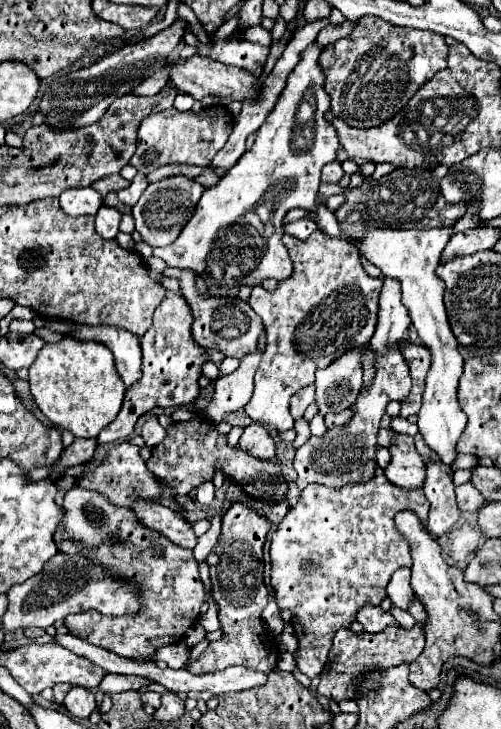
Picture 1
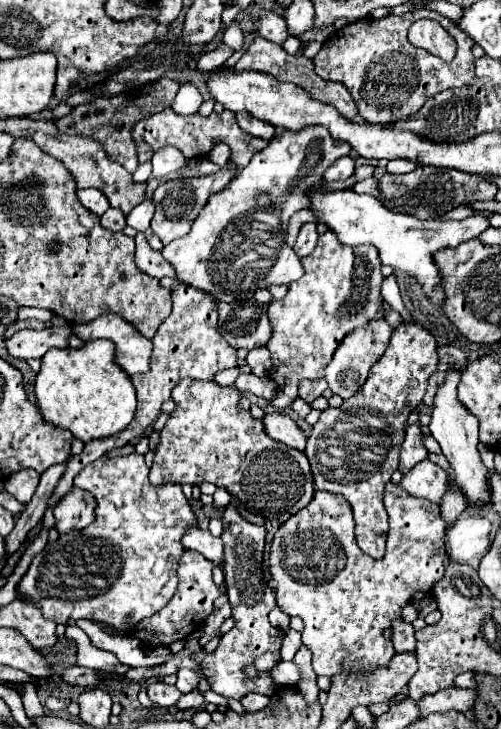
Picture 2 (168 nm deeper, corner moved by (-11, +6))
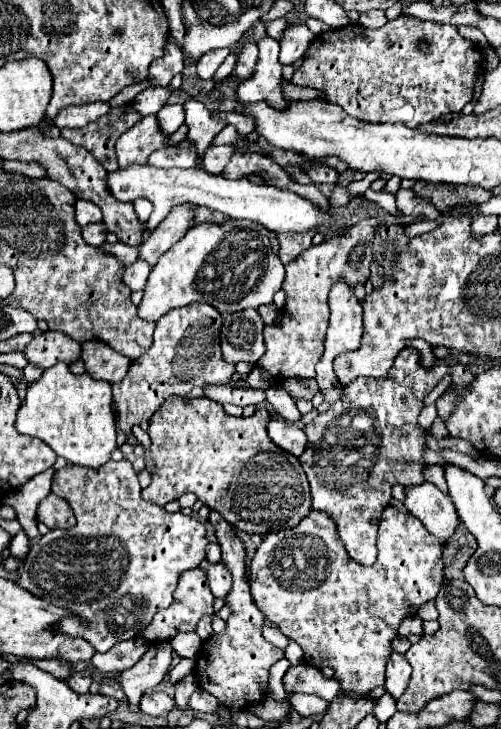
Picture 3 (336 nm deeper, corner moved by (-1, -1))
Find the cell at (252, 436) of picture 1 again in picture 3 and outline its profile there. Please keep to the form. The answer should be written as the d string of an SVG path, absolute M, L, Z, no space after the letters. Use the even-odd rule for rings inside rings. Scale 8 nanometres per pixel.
M271 420L269 422L269 438L279 446L283 448L285 452L293 454L293 456L301 456L305 446L309 444L305 432L301 430L301 426L295 426L295 424L289 424L285 420Z

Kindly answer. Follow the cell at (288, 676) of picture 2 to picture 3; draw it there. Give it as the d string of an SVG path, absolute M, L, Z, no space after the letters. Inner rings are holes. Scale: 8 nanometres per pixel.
M307 664L289 668L283 678L283 684L285 684L285 690L317 694L319 698L327 702L331 702L341 692L341 684L337 678L325 678L317 668L307 666Z

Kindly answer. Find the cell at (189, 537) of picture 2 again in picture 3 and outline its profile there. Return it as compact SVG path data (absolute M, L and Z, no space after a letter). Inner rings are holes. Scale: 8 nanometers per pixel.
M205 560L205 564L201 568L205 568L205 572L207 572L209 586L211 586L211 592L215 594L215 598L227 600L227 596L231 592L231 572L225 568L225 564L211 564L209 560Z

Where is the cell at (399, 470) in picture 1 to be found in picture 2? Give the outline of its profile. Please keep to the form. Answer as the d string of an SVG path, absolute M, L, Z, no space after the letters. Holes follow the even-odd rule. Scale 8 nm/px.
M423 459L409 473L403 475L401 485L407 493L415 497L423 497L433 503L439 503L443 493L447 491L447 481L449 475L439 465L431 463L429 459Z

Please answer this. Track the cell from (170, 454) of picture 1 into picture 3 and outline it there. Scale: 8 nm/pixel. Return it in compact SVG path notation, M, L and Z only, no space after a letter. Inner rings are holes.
M183 398L167 400L149 422L151 436L151 454L157 466L151 486L141 494L147 502L165 506L171 500L179 500L185 492L193 492L205 506L217 510L231 526L247 534L269 534L283 528L295 528L311 512L309 482L299 464L299 460L277 448L267 436L267 424L271 414L267 408L257 410L253 416L235 418L229 416L219 402L209 398L195 398L185 402Z

